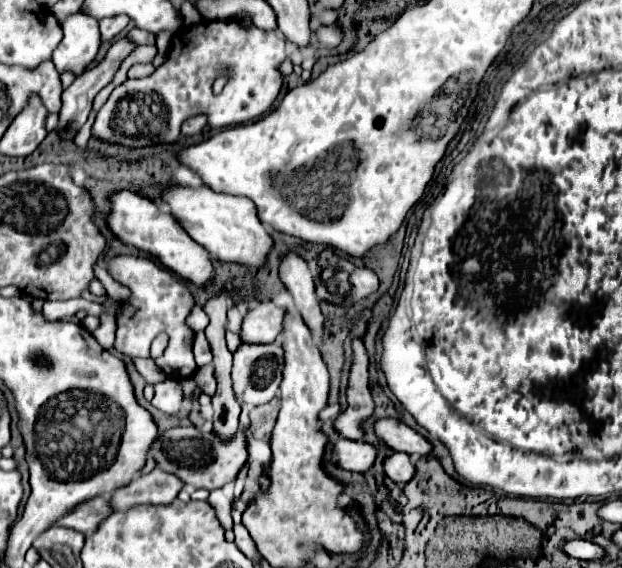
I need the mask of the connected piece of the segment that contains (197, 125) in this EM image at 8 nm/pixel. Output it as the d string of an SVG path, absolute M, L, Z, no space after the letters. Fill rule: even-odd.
M195 116L195 118L189 118L183 122L181 126L181 133L185 136L193 136L193 134L199 134L203 128L205 128L205 116Z

